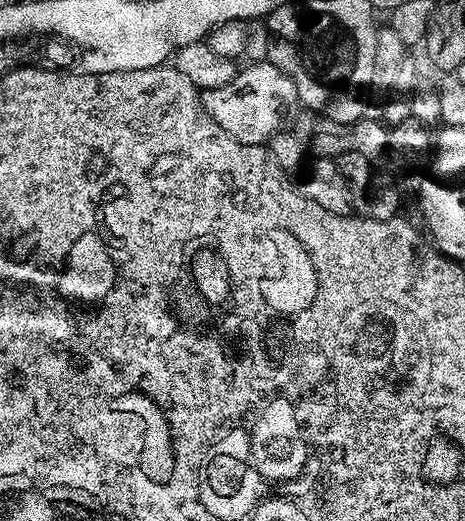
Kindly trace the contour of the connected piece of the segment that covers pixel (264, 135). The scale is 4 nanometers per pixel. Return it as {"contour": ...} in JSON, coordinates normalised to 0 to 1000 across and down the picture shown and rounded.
{"contour":[[[566,115],[527,132],[523,127],[486,167],[441,171],[430,180],[430,198],[452,228],[460,228],[495,267],[512,267],[523,278],[568,278],[591,255],[604,253],[611,215],[632,207],[641,192],[637,161],[624,142],[604,136],[583,115]]]}

